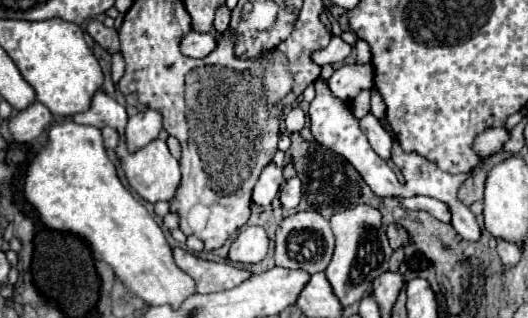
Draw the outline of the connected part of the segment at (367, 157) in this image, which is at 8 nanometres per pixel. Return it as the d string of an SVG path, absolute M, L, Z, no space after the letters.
M319 78L315 82L315 90L317 96L313 98L311 106L309 106L309 118L311 118L311 134L315 138L317 144L321 144L323 148L345 156L347 162L361 174L361 178L365 180L365 184L377 194L377 196L401 196L399 194L399 180L395 176L395 172L389 168L389 164L385 160L381 160L375 150L371 148L367 136L363 134L363 130L359 128L359 120L353 116L349 104L345 100L339 100L337 96L333 96L331 88L327 88L327 80Z

